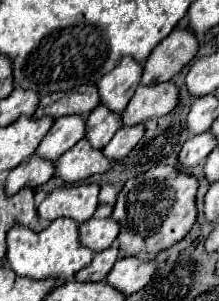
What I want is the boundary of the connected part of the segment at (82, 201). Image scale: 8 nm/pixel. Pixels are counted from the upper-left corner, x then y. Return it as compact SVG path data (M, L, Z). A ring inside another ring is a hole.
M96 183L56 187L38 205L38 215L42 221L54 221L60 217L72 217L78 223L88 221L98 207L98 193L100 185Z

